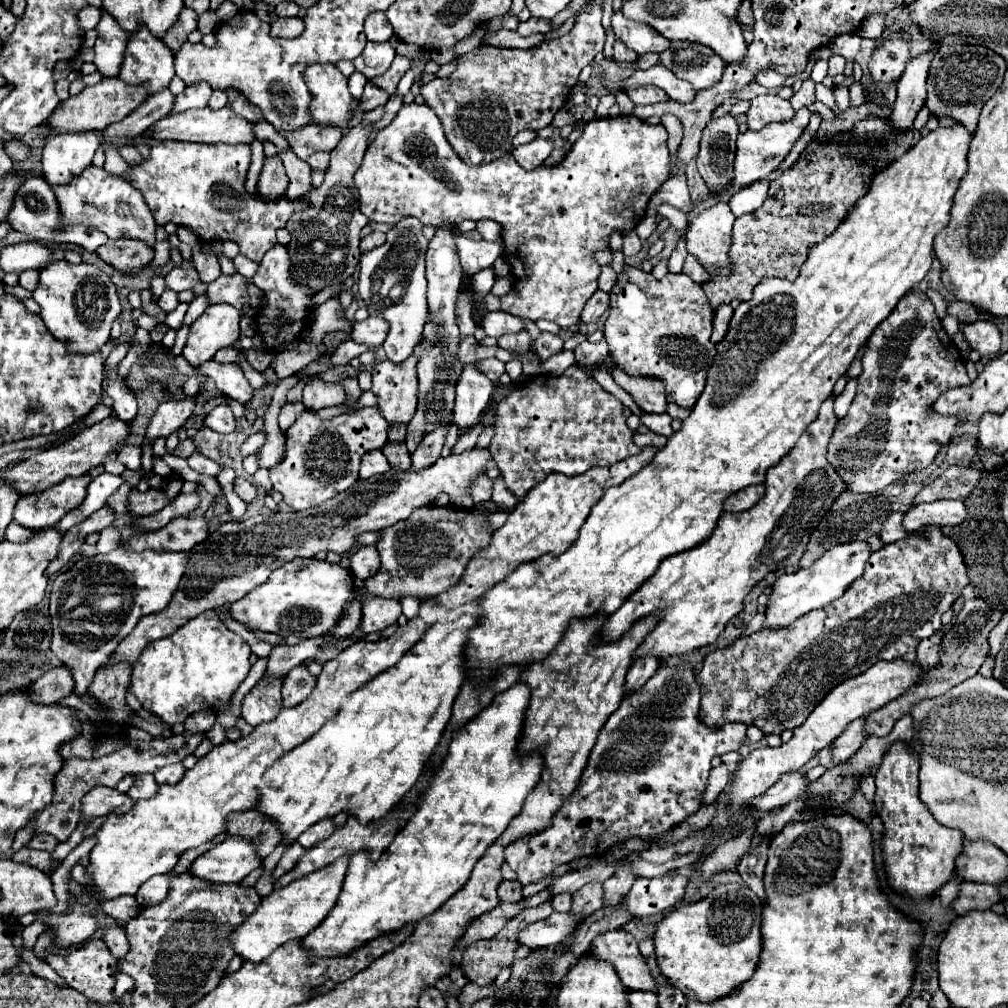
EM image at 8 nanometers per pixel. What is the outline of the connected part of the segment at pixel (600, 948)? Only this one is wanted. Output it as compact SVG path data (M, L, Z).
M605 932L597 936L591 944L591 954L601 960L609 960L625 988L653 992L659 988L643 954L637 948L637 940L629 932Z

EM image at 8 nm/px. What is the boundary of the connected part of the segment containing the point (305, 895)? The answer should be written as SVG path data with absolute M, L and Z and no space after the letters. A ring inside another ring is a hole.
M339 858L339 862L311 872L307 878L295 880L285 888L273 890L269 896L265 896L255 914L251 914L243 926L235 930L235 934L231 934L235 952L243 960L261 962L287 940L303 938L303 934L309 934L315 926L319 926L319 922L323 922L323 918L331 912L331 906L335 906L335 898L339 898L339 886L343 886L343 874L347 874L347 862L349 858Z

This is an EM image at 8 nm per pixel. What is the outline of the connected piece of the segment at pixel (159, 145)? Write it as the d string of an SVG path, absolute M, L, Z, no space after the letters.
M147 132L145 142L151 146L151 156L139 166L133 166L125 180L141 190L157 226L167 222L183 224L193 228L205 242L211 238L235 240L241 254L261 262L263 254L277 244L275 230L285 228L285 222L297 208L297 200L279 198L269 204L247 200L245 176L251 164L251 148L247 144L155 142Z

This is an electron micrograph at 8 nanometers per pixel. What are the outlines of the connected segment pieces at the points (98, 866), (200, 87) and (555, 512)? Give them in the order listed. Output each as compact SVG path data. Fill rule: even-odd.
M417 618L399 626L389 638L351 644L337 658L323 664L313 694L299 706L281 710L273 722L255 726L249 736L243 736L237 742L227 740L215 746L191 770L187 770L181 782L175 786L163 784L155 798L137 800L129 812L109 814L97 830L97 844L91 850L91 864L87 868L103 898L135 896L145 880L155 874L167 874L185 850L201 846L221 834L223 826L227 826L227 814L245 810L245 802L257 802L255 786L275 760L319 732L323 724L339 712L339 698L349 696L389 666L395 666L399 658L419 642L419 638L421 630Z
M197 82L193 86L187 86L185 92L175 98L171 114L183 112L183 110L193 110L193 108L205 108L211 92L213 92L213 88L207 82Z
M643 446L639 454L625 458L621 462L615 462L613 466L593 466L585 474L577 476L565 476L565 474L549 474L543 482L533 486L527 496L515 506L515 510L509 514L505 526L495 530L491 546L475 554L475 558L469 562L461 582L491 590L495 584L499 584L503 578L507 578L521 562L531 562L543 554L561 554L565 552L577 538L579 528L585 524L589 510L599 498L605 494L609 486L619 486L629 476L637 474L641 468L645 468L653 458L657 446Z

